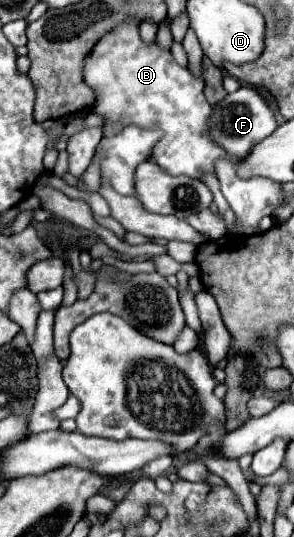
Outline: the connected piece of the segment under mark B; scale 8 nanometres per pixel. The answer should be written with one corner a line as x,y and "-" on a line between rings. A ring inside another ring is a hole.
127,22
99,40
85,60
85,80
97,90
93,112
103,114
107,122
121,122
123,126
139,124
165,132
151,160
173,176
187,174
201,178
203,172
213,172
217,158
223,158
223,152
211,144
207,132
207,120
213,110
203,96
203,80
195,80
187,68
179,66
169,50
161,50
157,44
147,46
139,38
135,22

